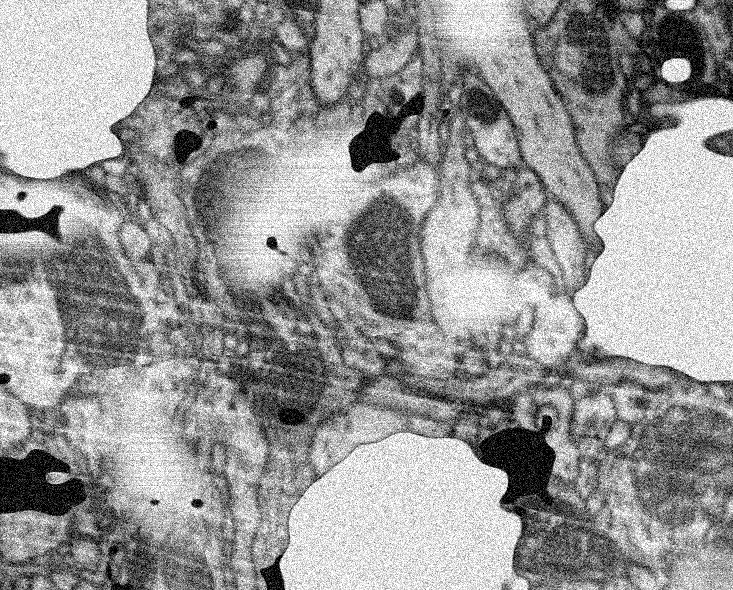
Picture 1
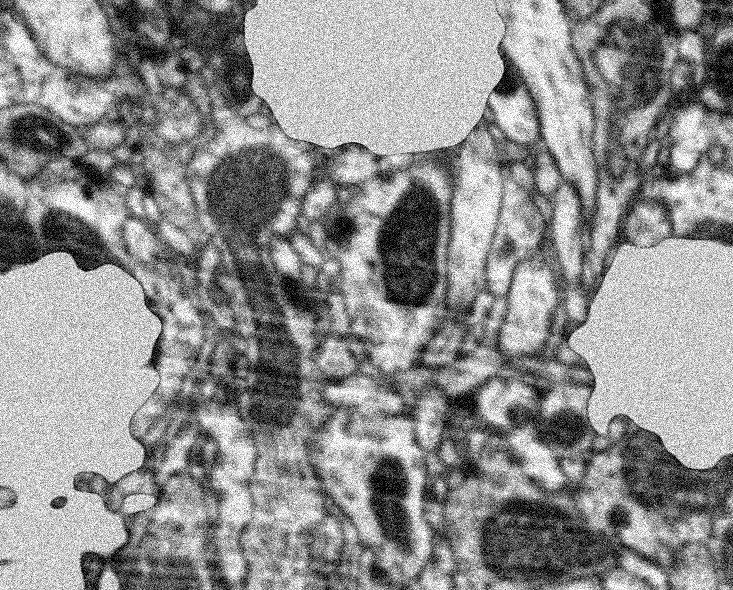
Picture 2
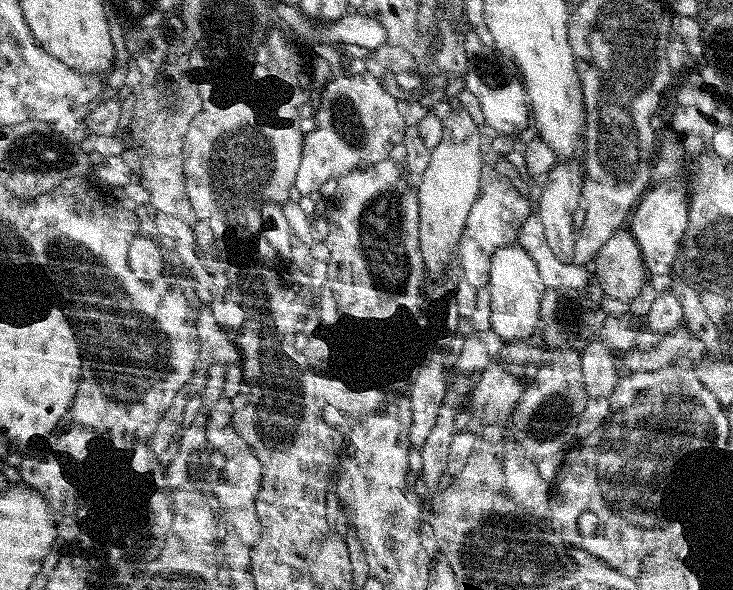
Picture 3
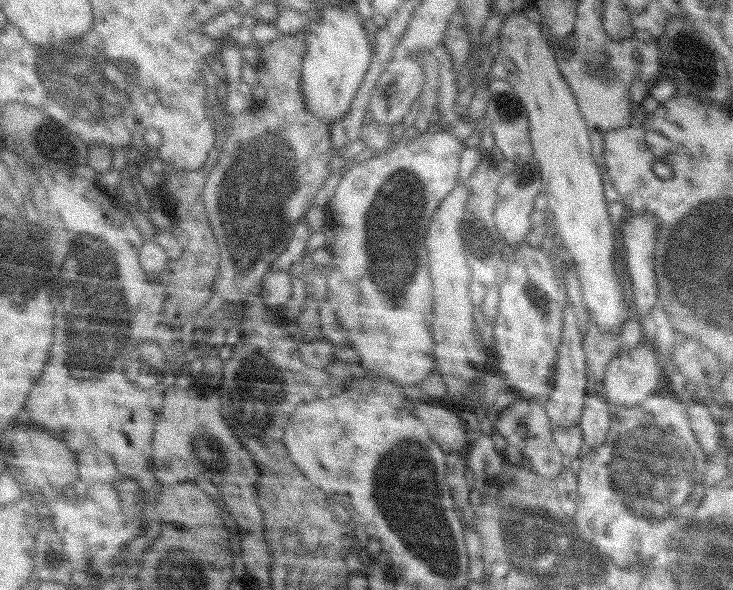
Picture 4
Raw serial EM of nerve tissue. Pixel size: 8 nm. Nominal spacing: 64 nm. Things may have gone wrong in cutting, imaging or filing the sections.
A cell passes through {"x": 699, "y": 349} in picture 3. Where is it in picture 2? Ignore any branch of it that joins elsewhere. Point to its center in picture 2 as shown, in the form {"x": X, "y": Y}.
{"x": 466, "y": 375}

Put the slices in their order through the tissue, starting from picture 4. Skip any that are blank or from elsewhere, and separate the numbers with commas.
4, 1, 2, 3

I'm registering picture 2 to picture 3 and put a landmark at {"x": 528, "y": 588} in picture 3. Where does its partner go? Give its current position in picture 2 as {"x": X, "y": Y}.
{"x": 559, "y": 575}

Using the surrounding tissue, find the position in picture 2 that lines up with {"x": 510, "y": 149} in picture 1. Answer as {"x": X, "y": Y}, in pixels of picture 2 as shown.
{"x": 529, "y": 130}

